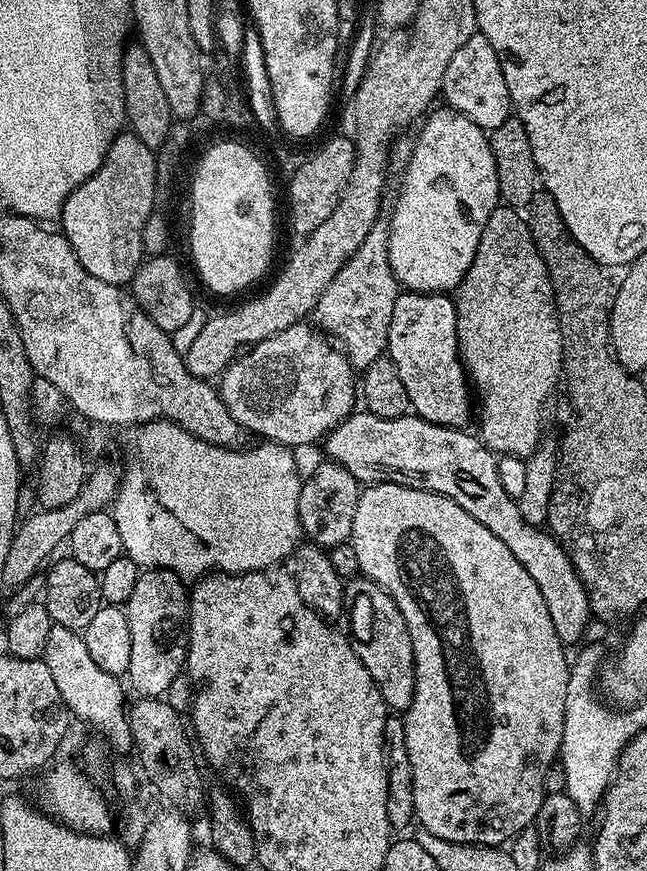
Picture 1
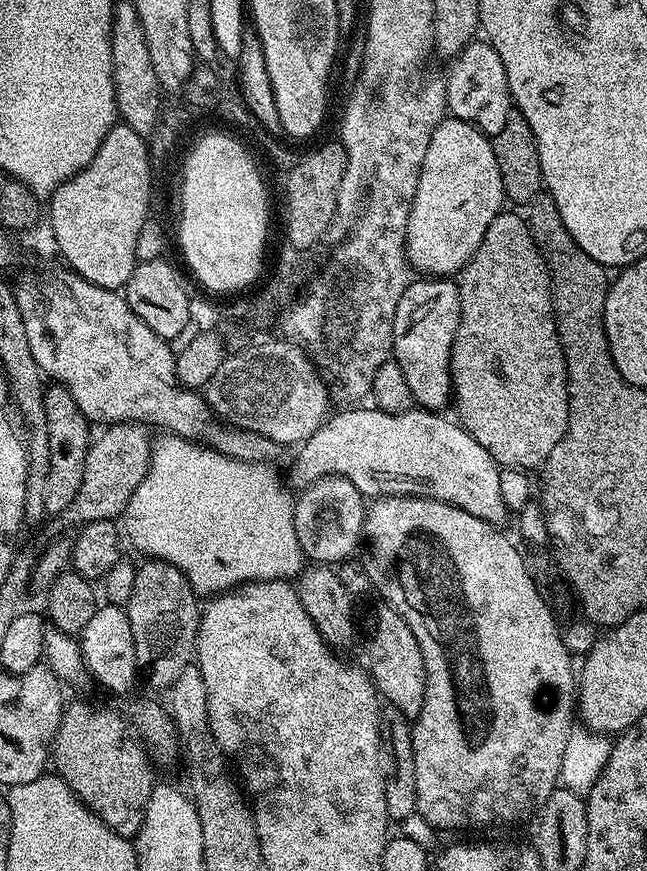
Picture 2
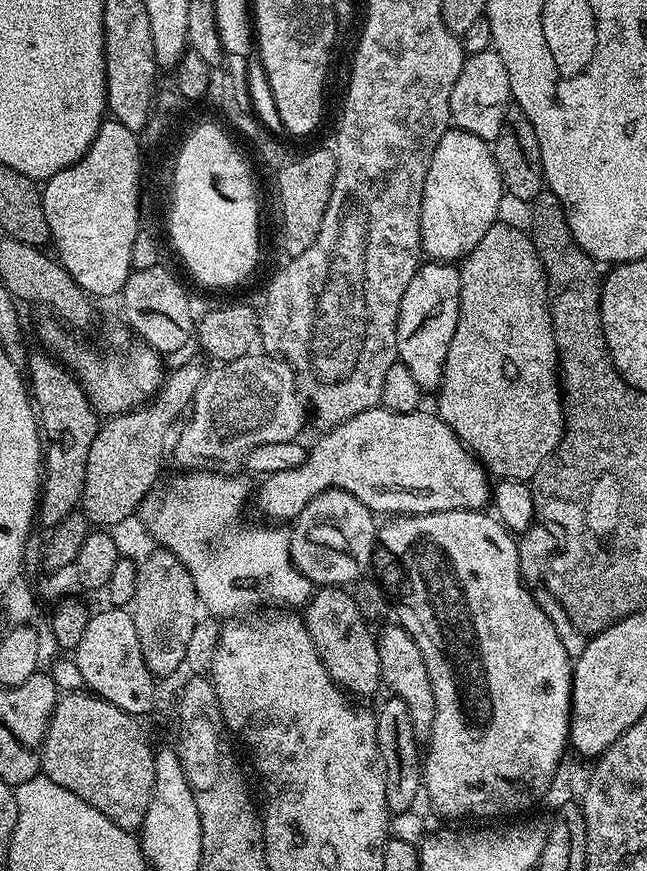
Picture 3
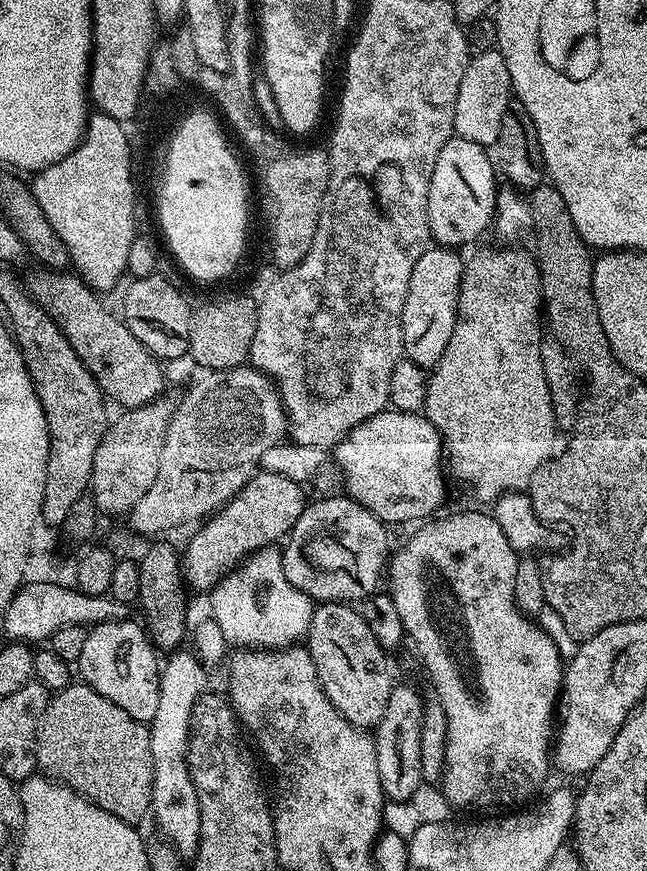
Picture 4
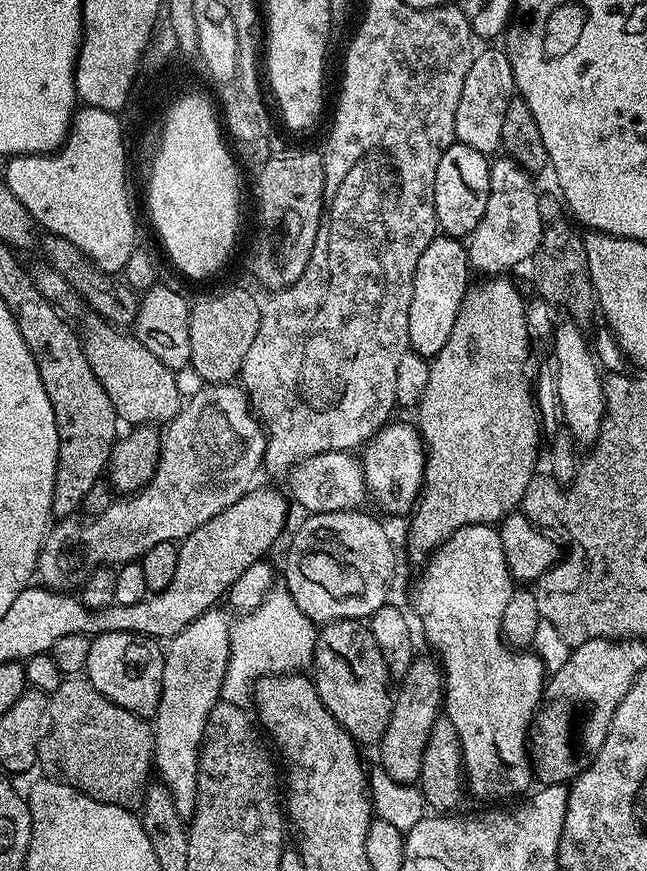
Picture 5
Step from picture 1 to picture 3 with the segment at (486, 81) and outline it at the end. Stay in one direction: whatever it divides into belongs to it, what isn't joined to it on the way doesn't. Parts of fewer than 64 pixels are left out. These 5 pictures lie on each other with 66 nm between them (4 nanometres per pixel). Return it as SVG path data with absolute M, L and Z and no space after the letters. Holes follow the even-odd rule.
M495 50L476 52L465 59L462 74L458 74L458 82L454 82L454 90L450 90L450 114L452 124L463 132L474 134L489 142L498 138L504 125L508 105L513 103L510 90L510 78L506 74L506 66L502 66L502 58Z

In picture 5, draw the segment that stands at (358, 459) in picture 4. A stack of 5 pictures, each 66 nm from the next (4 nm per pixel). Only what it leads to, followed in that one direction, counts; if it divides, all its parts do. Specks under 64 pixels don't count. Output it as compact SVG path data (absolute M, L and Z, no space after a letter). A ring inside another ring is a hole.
M389 422L363 445L362 463L368 491L388 512L400 516L411 513L424 487L424 441L417 429L408 424Z

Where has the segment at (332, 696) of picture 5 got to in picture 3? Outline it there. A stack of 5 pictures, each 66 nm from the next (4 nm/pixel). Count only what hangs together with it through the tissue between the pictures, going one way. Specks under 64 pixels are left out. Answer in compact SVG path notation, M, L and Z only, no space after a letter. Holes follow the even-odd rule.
M340 586L317 587L302 609L302 619L330 678L339 688L353 697L381 691L376 636L368 629L369 621L358 610L351 591Z

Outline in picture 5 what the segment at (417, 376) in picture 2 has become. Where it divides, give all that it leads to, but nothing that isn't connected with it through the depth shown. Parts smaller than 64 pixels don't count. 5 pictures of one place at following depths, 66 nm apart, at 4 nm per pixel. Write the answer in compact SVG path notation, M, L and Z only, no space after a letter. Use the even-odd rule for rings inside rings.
M437 234L430 242L430 246L422 250L422 258L418 258L418 266L414 270L414 290L410 298L408 346L411 351L425 358L434 358L440 353L442 346L446 346L446 338L450 338L450 330L454 330L454 322L470 287L468 272L470 273L468 250L463 239Z

